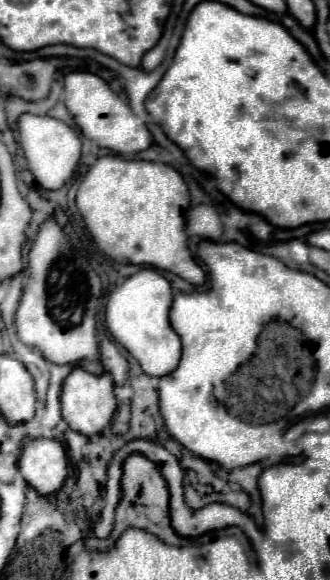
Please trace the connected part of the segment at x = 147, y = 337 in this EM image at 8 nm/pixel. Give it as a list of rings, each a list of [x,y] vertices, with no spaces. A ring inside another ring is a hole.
[[[140,269],[138,273],[130,275],[110,293],[106,303],[106,327],[110,329],[112,337],[128,349],[128,353],[140,363],[146,375],[158,379],[162,375],[170,375],[182,357],[178,333],[170,327],[170,303],[172,287],[168,279],[162,277],[156,269]]]

